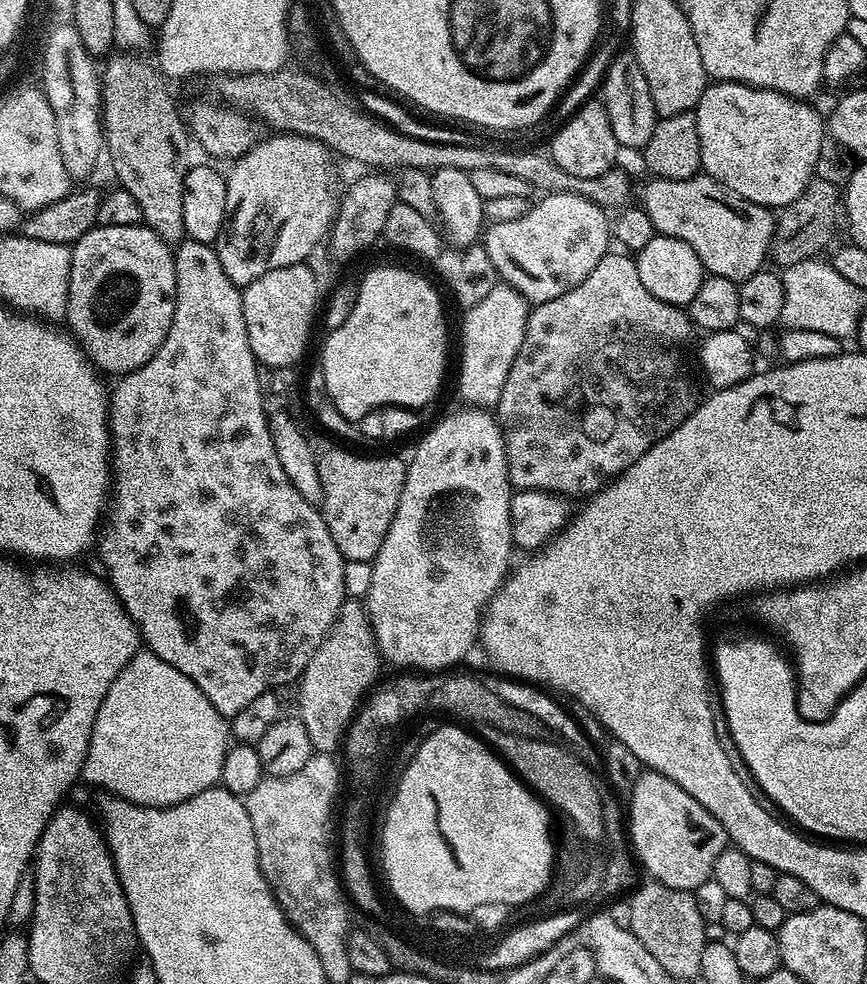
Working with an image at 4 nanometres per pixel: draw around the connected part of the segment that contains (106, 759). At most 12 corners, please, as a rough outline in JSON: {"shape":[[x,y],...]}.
{"shape":[[141,650],[94,718],[82,776],[169,808],[217,787],[229,721]]}

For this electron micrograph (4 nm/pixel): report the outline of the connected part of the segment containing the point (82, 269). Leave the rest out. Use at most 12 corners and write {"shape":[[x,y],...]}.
{"shape":[[143,223],[71,245],[67,331],[138,370],[176,309],[173,249]]}

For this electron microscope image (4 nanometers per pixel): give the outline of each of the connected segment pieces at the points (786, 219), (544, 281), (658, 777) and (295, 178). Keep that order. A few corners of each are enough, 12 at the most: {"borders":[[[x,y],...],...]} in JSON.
{"borders":[[[813,178],[779,209],[771,259],[781,269],[819,257],[842,196]],[[554,192],[482,243],[529,305],[610,251],[605,209]],[[644,770],[626,804],[635,859],[683,892],[730,844],[678,782]],[[272,134],[231,166],[214,247],[238,286],[329,235],[329,149]]]}

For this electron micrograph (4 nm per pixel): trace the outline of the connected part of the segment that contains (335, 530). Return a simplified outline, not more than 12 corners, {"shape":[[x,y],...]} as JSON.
{"shape":[[317,459],[324,521],[345,561],[375,560],[405,461]]}

